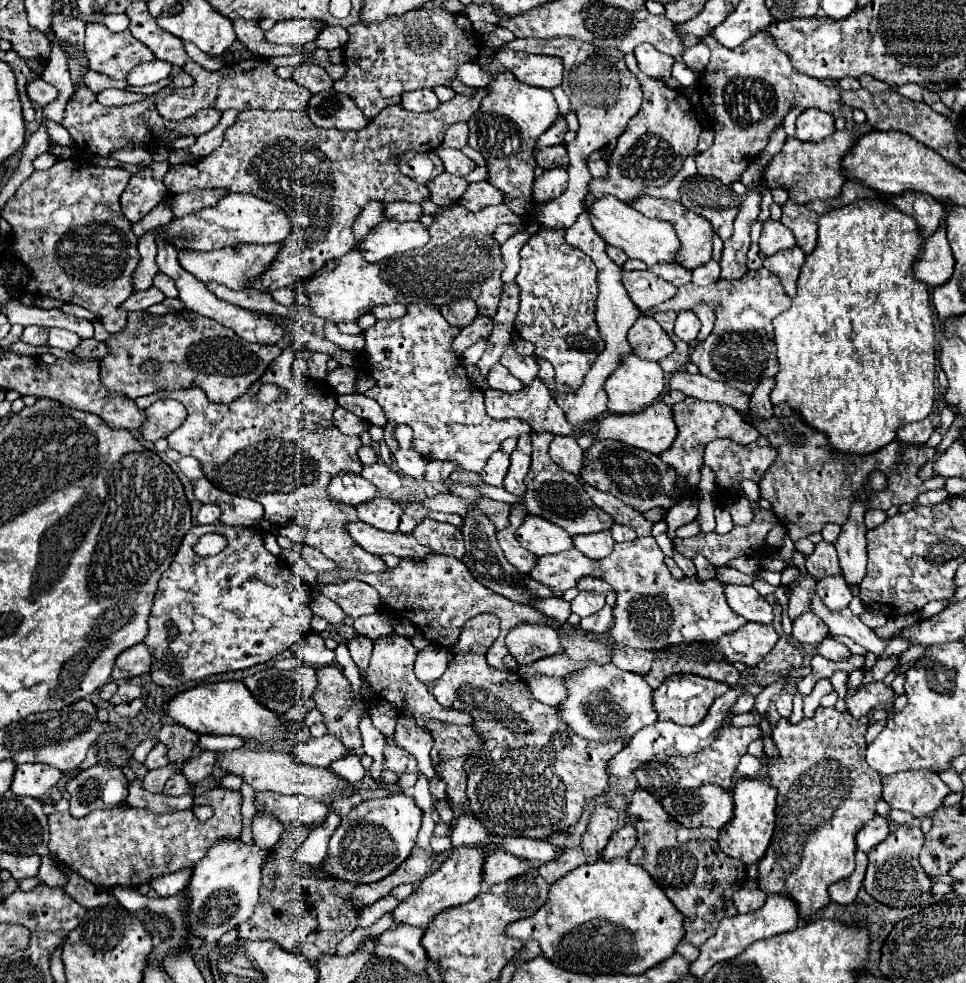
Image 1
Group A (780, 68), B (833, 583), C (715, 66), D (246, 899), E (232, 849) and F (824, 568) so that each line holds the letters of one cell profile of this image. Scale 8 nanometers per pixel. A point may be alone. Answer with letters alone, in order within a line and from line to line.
A C
B
D E
F

